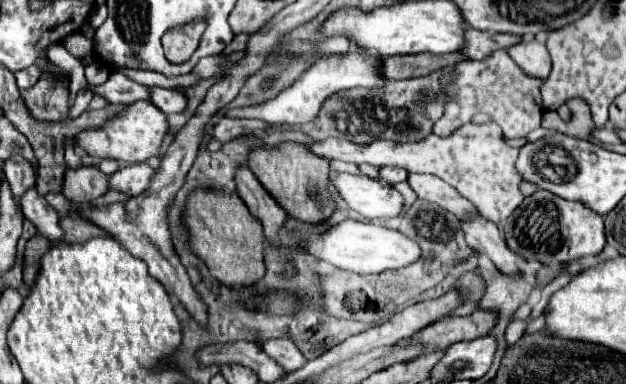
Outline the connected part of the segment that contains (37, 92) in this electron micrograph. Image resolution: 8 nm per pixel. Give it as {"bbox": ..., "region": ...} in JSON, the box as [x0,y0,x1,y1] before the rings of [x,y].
{"bbox":[20,73,68,121],"region":[[[46,73],[34,87],[20,91],[20,97],[38,121],[64,121],[68,117],[68,77]]]}

